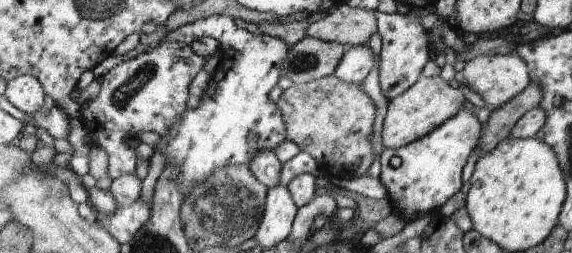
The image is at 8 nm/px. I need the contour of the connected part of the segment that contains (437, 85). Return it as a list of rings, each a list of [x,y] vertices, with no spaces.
[[[421,77],[412,88],[403,95],[388,102],[388,110],[384,118],[382,142],[384,148],[400,148],[425,137],[446,121],[455,117],[466,108],[466,96],[462,90],[438,77]]]

